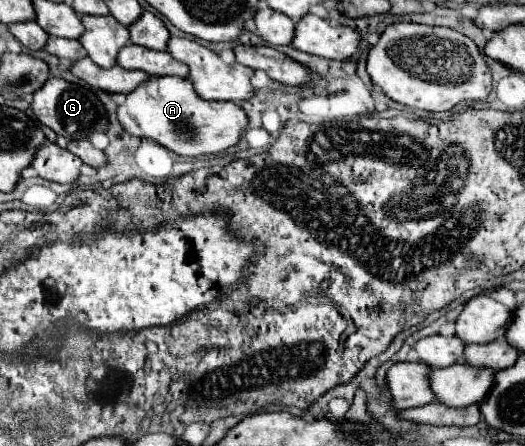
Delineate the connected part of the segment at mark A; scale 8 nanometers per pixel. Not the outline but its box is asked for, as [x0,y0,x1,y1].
[117,77,247,157]

